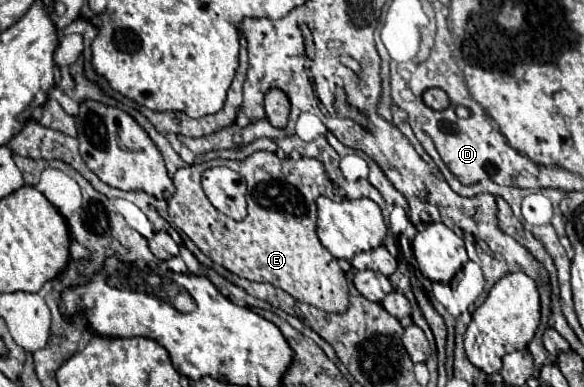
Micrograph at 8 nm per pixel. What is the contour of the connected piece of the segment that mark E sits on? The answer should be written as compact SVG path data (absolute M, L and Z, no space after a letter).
M254 152L252 156L236 162L258 162L258 178L248 180L248 216L242 222L216 212L204 196L200 184L202 172L220 164L232 166L232 160L212 160L184 166L172 176L176 186L174 196L168 200L168 216L172 224L184 230L184 234L208 258L232 274L254 282L274 284L296 300L312 304L324 312L346 312L346 276L338 258L334 258L316 236L316 198L342 198L328 178L322 162L316 158L280 160L272 152Z

